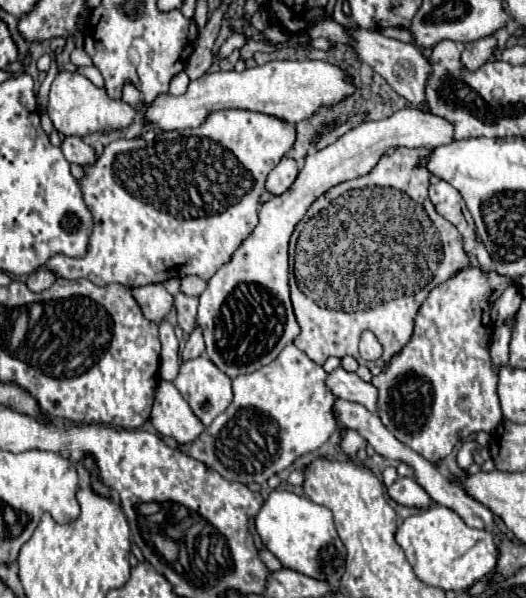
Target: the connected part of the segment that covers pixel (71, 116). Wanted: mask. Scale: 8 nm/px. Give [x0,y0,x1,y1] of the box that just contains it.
[48,70,136,136]

